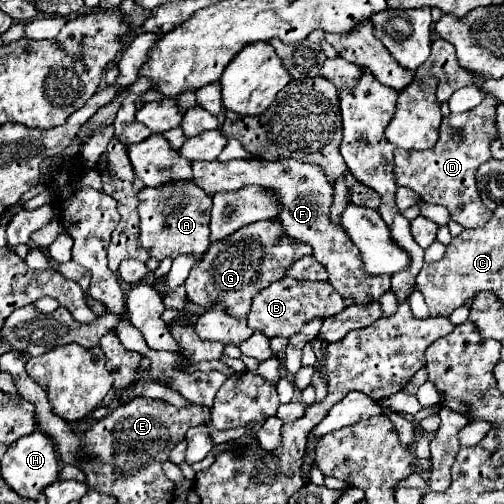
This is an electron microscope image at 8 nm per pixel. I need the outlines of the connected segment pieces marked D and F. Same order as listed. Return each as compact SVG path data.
M484 96L482 104L464 112L442 118L440 138L434 148L426 152L394 150L396 184L414 190L422 202L446 206L452 220L464 228L480 228L490 220L490 210L482 204L476 188L476 168L490 160L490 142L498 136L496 130L496 98Z
M228 160L228 162L194 162L192 164L194 182L208 194L222 190L238 190L244 184L260 184L264 188L274 188L282 200L282 212L278 216L286 234L294 240L306 242L314 248L314 258L328 270L328 282L342 298L354 298L354 302L378 300L390 290L390 276L368 276L364 272L358 248L350 242L340 226L334 226L328 218L334 188L326 180L324 172L314 164L302 164L298 160Z

